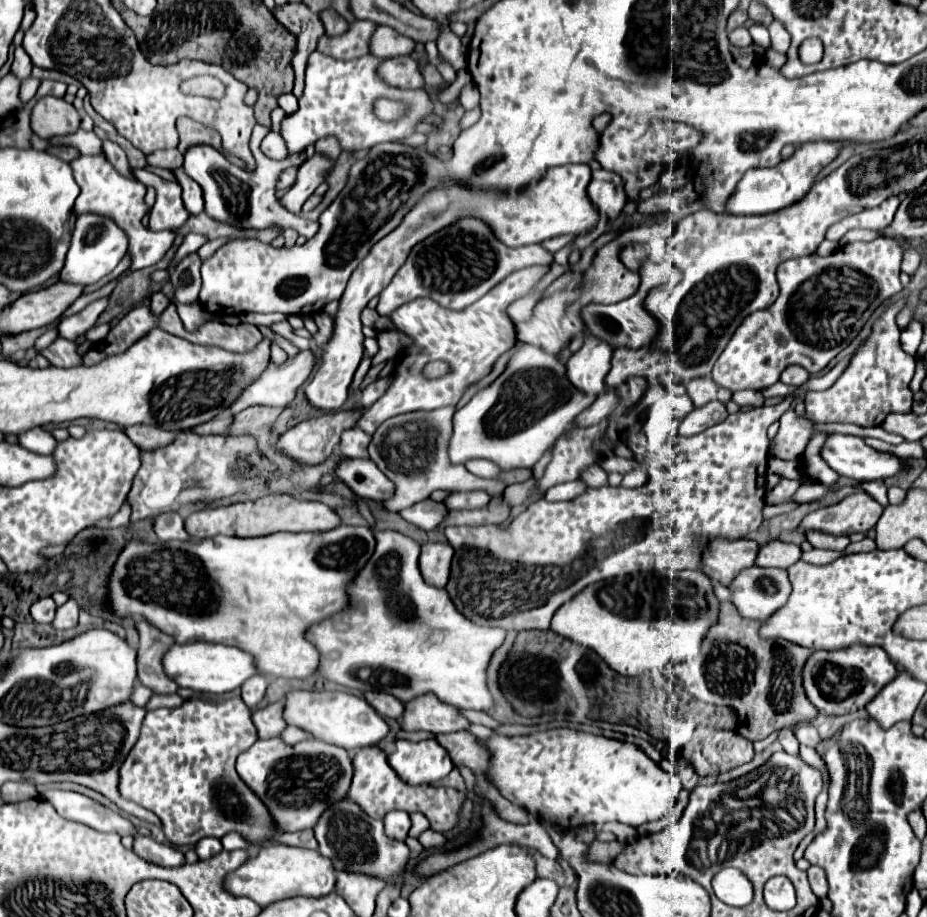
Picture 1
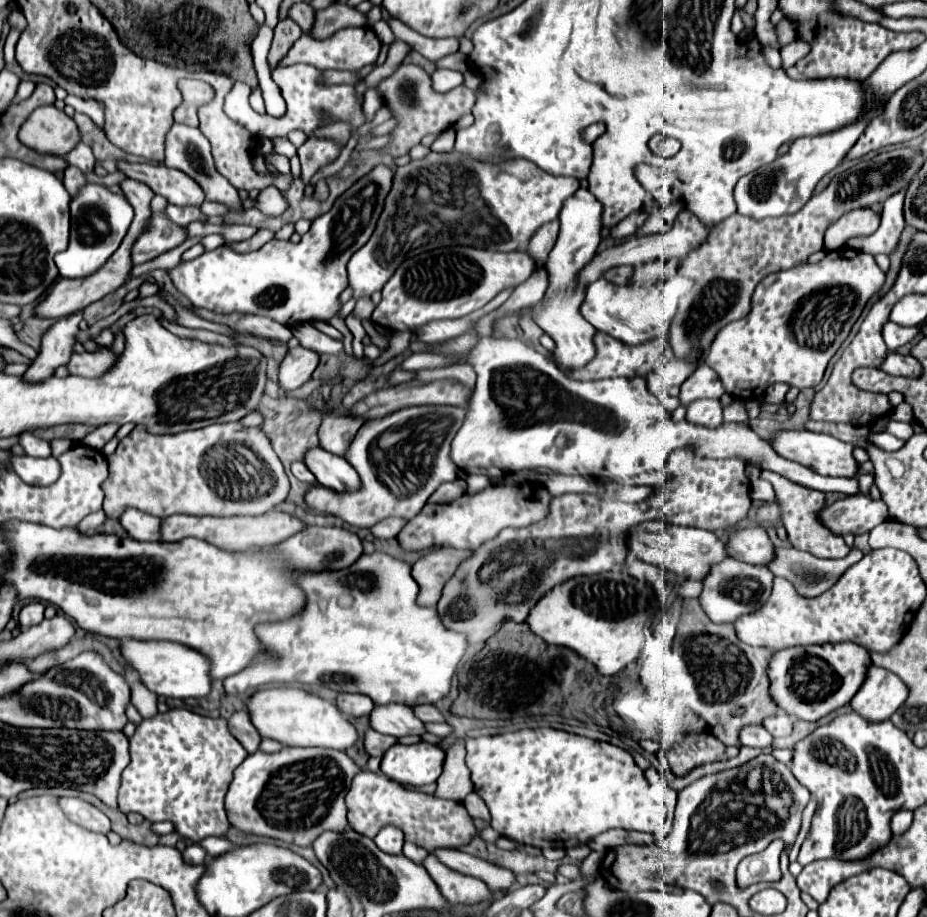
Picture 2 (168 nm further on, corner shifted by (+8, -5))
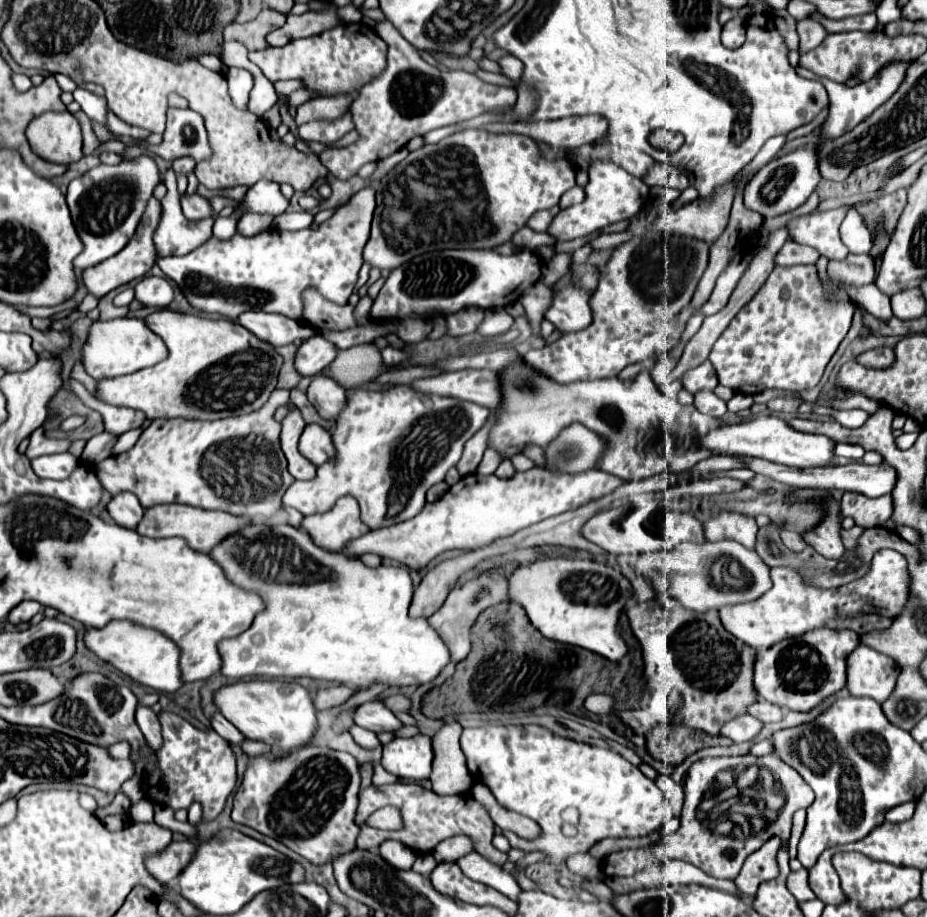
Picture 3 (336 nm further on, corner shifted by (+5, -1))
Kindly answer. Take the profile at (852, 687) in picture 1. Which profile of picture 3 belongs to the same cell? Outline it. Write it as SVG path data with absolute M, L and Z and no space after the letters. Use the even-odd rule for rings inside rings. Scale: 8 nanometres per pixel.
M810 631L796 639L784 639L766 651L758 651L754 667L754 683L758 697L788 707L792 711L810 711L826 697L846 687L846 659L860 645L854 631Z

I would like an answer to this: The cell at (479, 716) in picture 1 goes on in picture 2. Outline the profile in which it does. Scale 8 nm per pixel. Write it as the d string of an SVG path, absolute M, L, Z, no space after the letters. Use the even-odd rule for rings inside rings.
M433 705L413 707L413 713L415 713L423 723L429 723L429 721L445 721L445 719L443 719L443 715L441 715Z

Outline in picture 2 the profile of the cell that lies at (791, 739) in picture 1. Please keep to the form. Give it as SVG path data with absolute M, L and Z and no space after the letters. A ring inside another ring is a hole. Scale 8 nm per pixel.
M749 725L749 727L743 727L743 733L739 737L739 745L741 747L767 749L767 747L773 745L773 737L767 733L765 727L761 727L761 725Z

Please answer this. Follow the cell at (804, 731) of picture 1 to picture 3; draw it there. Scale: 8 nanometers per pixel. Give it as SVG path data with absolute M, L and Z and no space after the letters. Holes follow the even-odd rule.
M758 701L754 703L754 707L748 707L748 713L754 715L756 719L760 719L762 723L776 723L776 721L782 721L784 719L784 711L768 701Z

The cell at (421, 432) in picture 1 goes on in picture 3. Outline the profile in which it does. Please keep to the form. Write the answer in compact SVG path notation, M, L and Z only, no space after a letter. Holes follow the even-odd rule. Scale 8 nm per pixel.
M398 385L388 391L362 391L358 389L350 399L344 415L340 415L332 441L336 445L336 463L318 467L316 477L310 481L294 481L286 495L284 507L294 507L302 515L326 513L334 507L334 499L350 495L358 501L362 519L370 529L390 527L412 519L420 507L426 503L426 491L444 481L450 467L454 467L462 457L464 443L484 427L488 419L488 409L476 403L444 399L438 395L420 395L408 385Z

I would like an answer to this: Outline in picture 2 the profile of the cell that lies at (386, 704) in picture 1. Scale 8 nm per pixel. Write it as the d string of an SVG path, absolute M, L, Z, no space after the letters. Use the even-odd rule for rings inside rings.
M339 693L335 699L339 711L347 717L361 717L373 711L373 701L367 695L353 695L353 693Z

